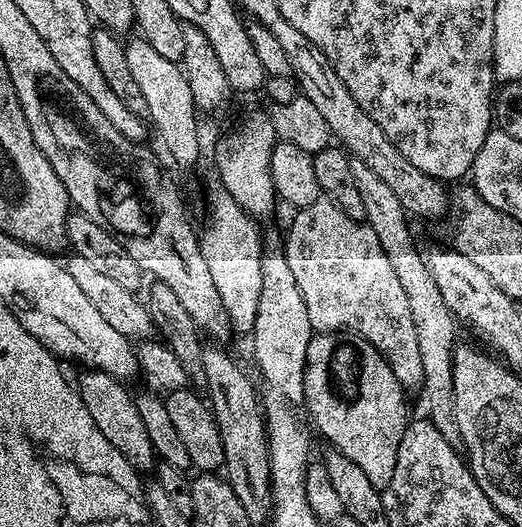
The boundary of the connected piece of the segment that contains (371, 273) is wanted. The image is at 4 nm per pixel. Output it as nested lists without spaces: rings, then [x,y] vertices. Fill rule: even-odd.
[[[325,198],[312,202],[312,206],[297,209],[293,215],[294,221],[286,232],[284,254],[288,258],[292,275],[296,278],[296,286],[304,298],[304,306],[308,306],[308,322],[314,327],[315,333],[345,330],[362,336],[369,344],[376,346],[403,389],[421,389],[424,365],[420,363],[416,325],[412,323],[412,314],[408,311],[408,297],[404,294],[404,286],[400,286],[400,278],[396,278],[396,270],[392,270],[388,254],[384,254],[384,246],[380,246],[376,230],[372,230],[369,224],[361,220],[348,218],[348,214],[344,214],[338,204]]]

